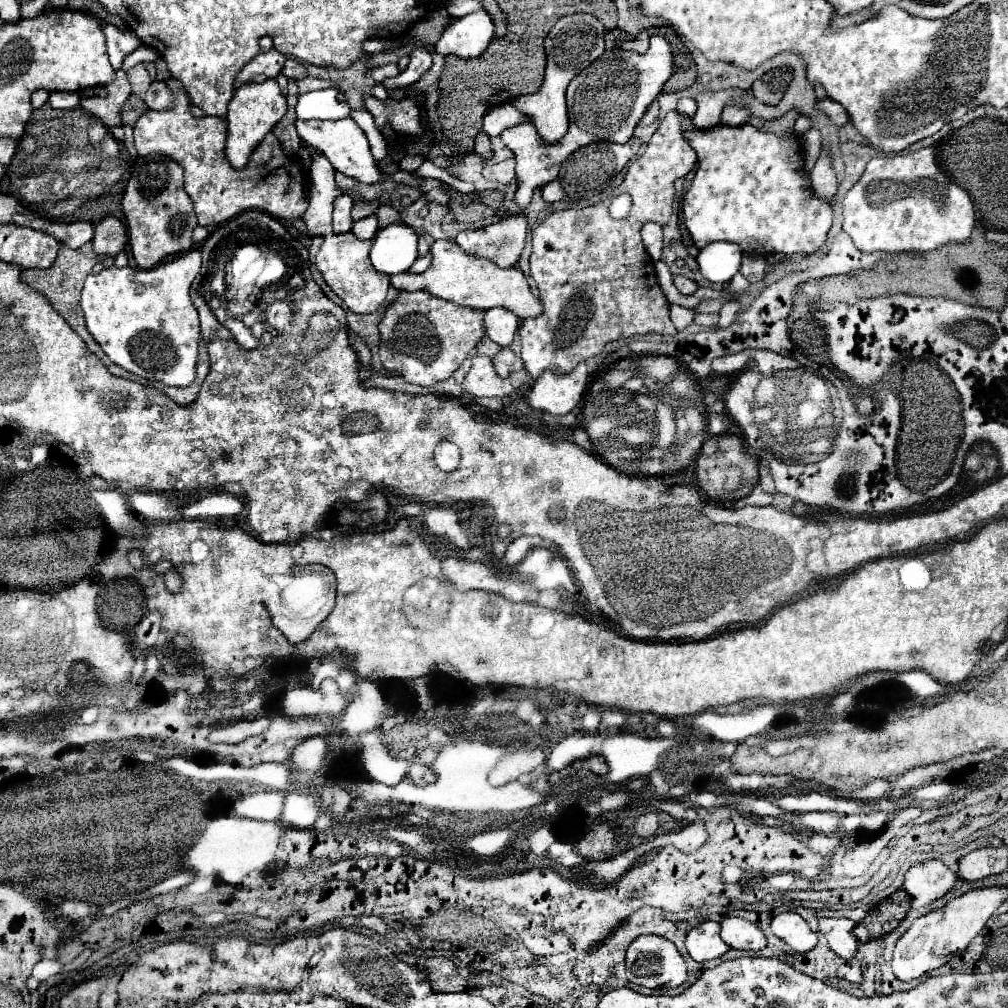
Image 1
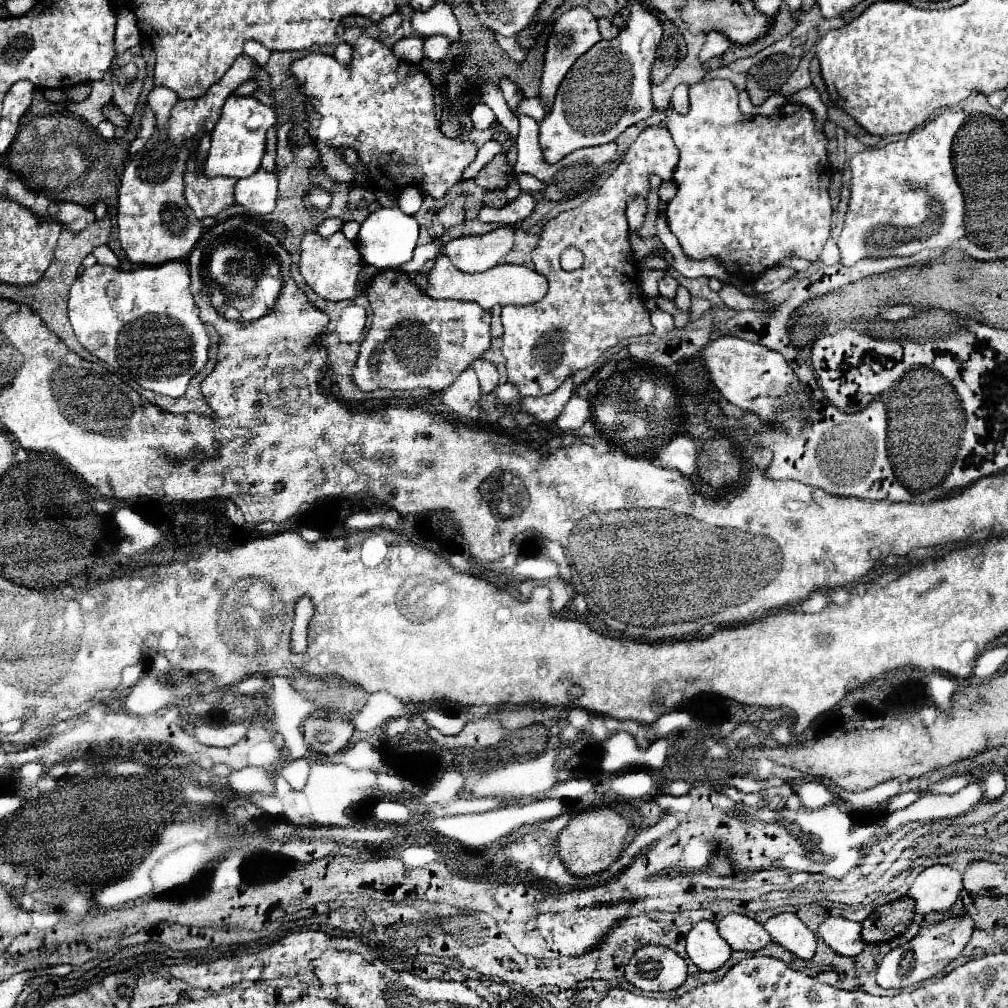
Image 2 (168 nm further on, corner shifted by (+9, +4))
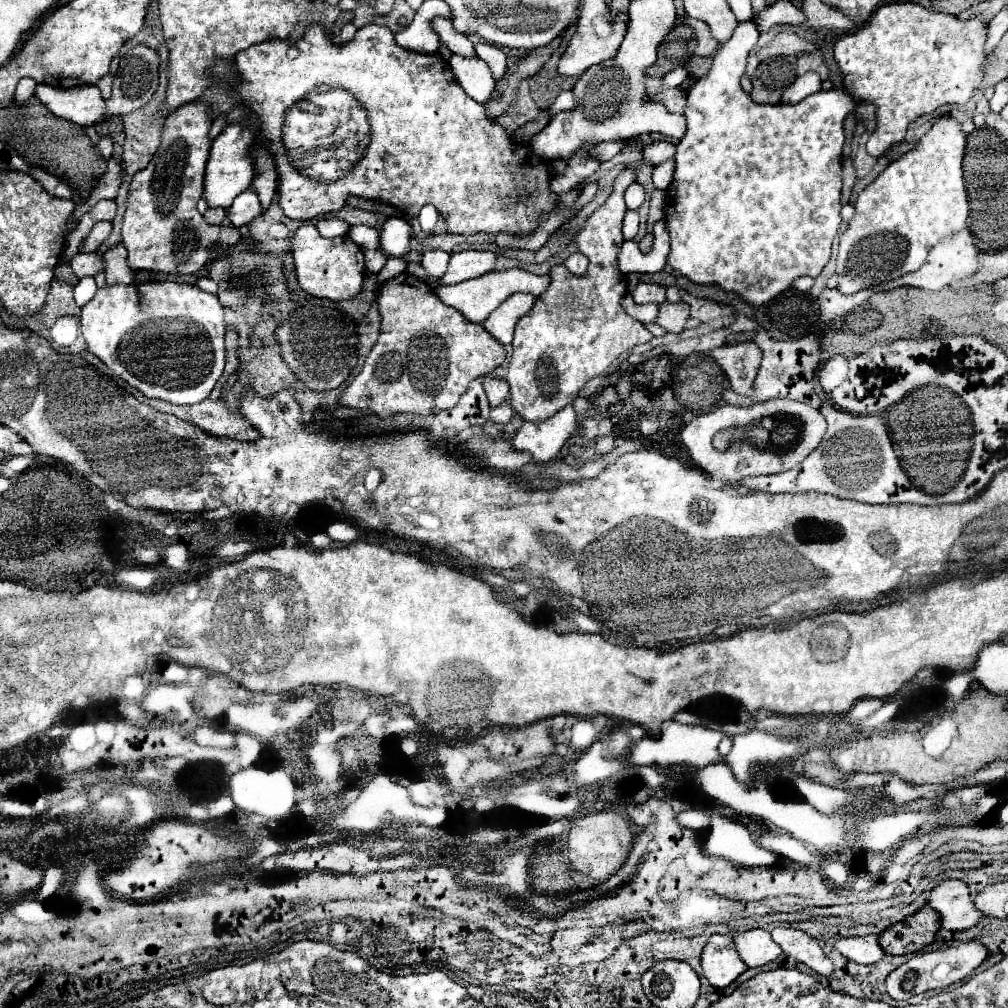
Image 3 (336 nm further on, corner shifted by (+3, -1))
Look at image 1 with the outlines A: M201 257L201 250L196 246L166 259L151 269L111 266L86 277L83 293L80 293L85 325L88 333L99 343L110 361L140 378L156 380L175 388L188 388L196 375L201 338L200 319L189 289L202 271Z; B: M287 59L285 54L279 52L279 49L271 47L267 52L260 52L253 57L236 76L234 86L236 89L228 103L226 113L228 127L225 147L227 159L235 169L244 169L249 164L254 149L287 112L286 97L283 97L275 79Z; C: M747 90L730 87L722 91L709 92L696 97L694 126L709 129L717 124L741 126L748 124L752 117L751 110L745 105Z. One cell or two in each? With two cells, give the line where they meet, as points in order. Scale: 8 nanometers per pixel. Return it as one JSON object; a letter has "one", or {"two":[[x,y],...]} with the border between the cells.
{"A":"one","B":{"two":[[274,78],[269,77],[261,81],[249,80],[235,87]]},"C":{"two":[[744,105],[726,105],[721,110],[720,123]]}}

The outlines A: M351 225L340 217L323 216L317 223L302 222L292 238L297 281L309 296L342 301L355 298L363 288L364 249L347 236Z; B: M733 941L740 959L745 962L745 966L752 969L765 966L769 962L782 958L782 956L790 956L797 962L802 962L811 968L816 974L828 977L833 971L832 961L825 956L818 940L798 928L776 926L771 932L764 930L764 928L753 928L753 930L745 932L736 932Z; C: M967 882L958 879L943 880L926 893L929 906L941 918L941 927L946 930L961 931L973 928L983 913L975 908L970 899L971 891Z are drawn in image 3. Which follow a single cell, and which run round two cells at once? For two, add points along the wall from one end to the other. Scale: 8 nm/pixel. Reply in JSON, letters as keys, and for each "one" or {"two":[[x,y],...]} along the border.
{"A":{"two":[[315,223],[315,228],[324,237],[346,236]]},"B":{"two":[[771,932],[771,937],[781,948],[783,955]]},"C":"one"}

